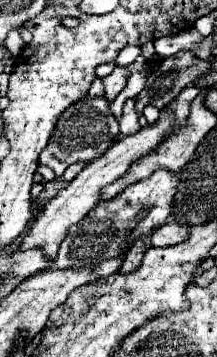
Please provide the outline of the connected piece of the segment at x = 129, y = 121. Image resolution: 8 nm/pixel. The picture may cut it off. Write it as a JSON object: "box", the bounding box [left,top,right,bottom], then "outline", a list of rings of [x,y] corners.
{"box":[119,99,139,135],"outline":[[[133,99],[125,101],[125,105],[123,105],[123,117],[121,117],[119,125],[121,125],[121,135],[131,135],[131,133],[139,131],[137,111],[135,111],[135,101]]]}

